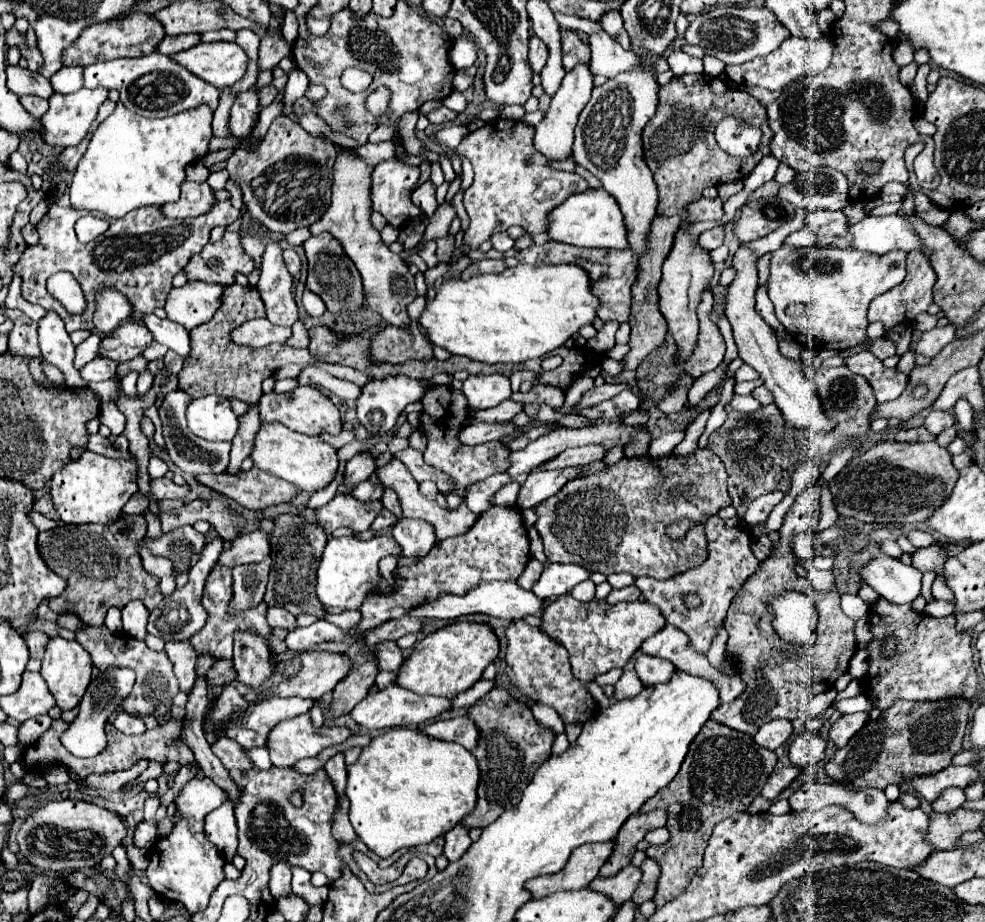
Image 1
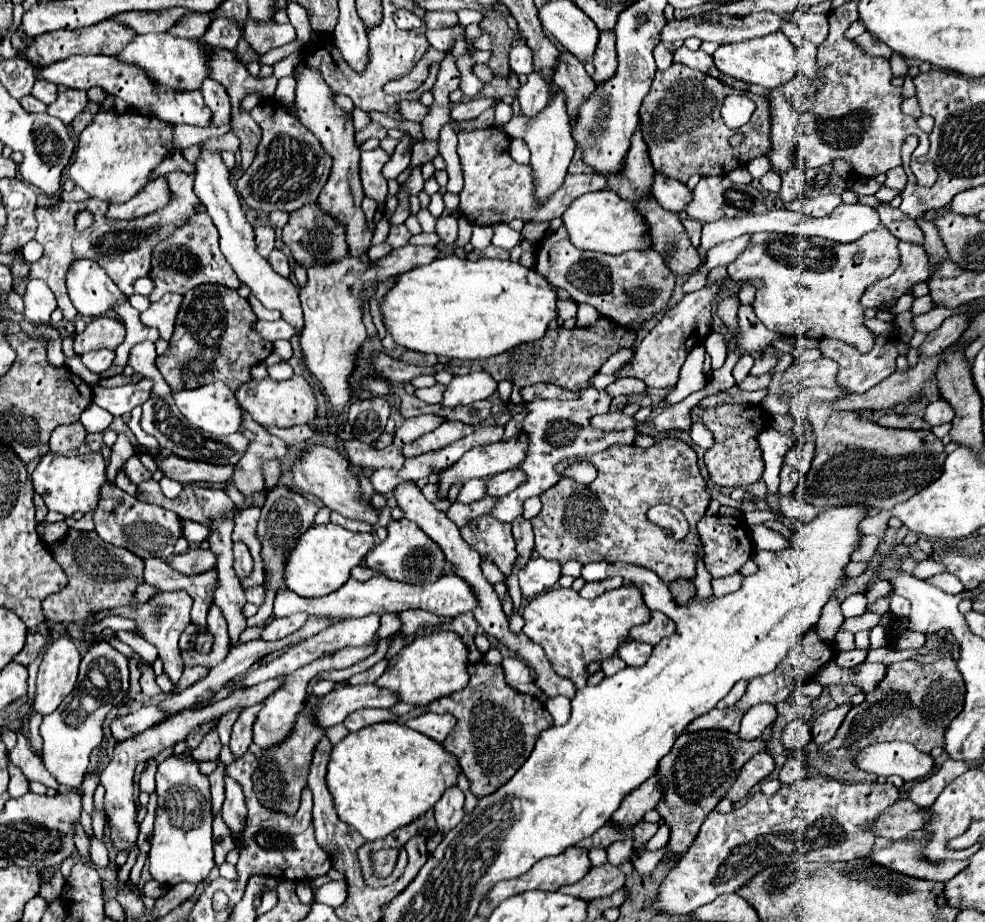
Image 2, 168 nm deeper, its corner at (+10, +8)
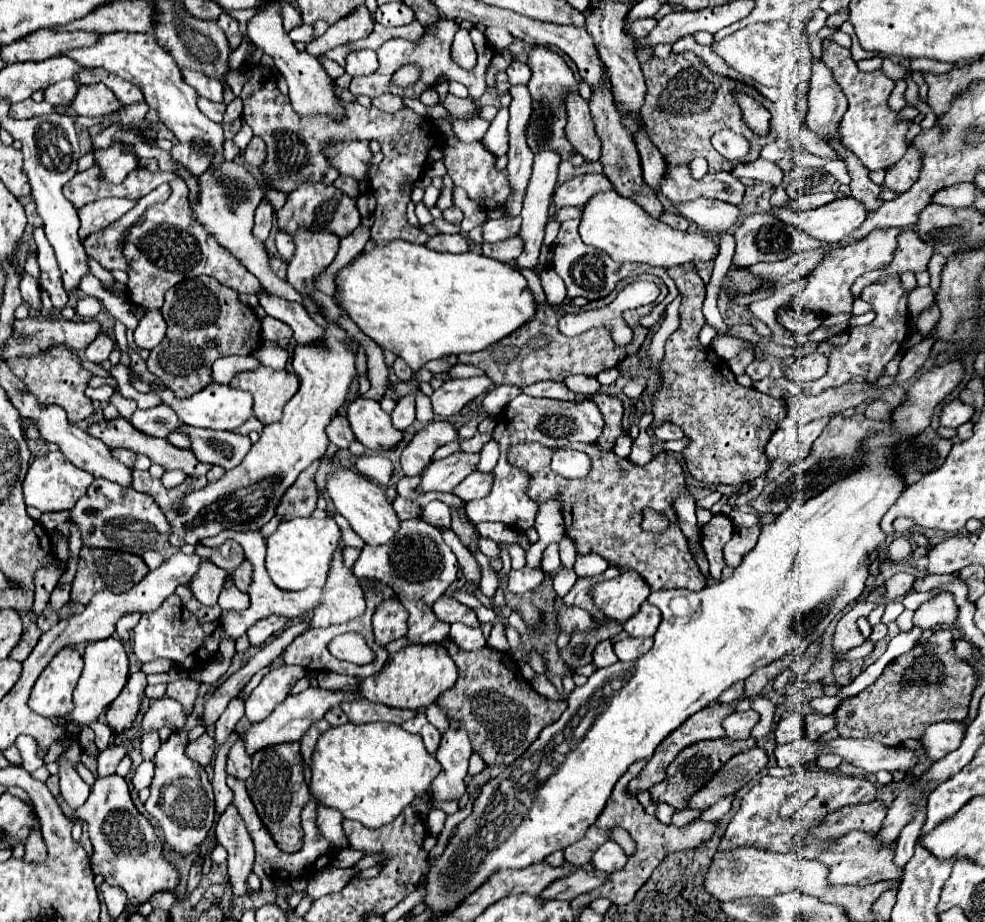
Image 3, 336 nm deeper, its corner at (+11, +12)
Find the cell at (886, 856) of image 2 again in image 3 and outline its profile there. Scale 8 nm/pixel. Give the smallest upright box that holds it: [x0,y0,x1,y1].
[817,832,903,886]

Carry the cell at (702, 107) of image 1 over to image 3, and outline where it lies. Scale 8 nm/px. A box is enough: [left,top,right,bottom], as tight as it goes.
[641,52,775,172]

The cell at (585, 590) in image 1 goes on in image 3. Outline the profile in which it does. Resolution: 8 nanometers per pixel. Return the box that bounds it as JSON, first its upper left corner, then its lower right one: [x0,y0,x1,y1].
[559,536,577,570]

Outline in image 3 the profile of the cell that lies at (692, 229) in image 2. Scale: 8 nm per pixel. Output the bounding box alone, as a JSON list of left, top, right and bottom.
[661,212,689,230]

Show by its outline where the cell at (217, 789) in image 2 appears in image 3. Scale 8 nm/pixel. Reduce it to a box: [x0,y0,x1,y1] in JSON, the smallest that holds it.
[215,698,243,746]

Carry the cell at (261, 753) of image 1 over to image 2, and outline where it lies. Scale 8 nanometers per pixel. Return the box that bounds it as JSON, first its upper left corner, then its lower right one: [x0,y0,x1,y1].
[216,707,244,746]

